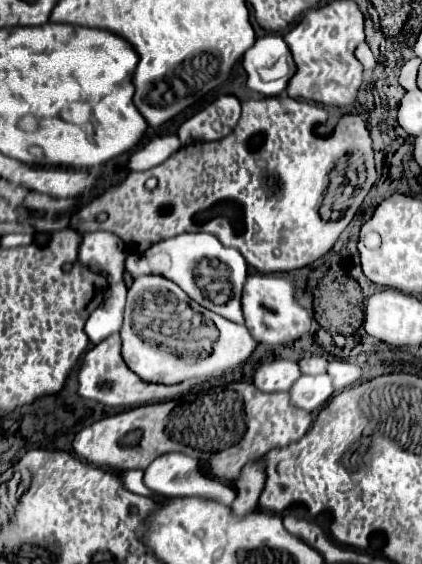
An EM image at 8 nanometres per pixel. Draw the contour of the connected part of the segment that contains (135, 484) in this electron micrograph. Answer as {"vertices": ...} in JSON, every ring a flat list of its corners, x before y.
{"vertices":[[124,471,120,477,124,479,124,487,128,487,130,491,134,491,136,495,152,497,152,493,148,491,148,487,144,487,144,483,142,483,142,471]]}

